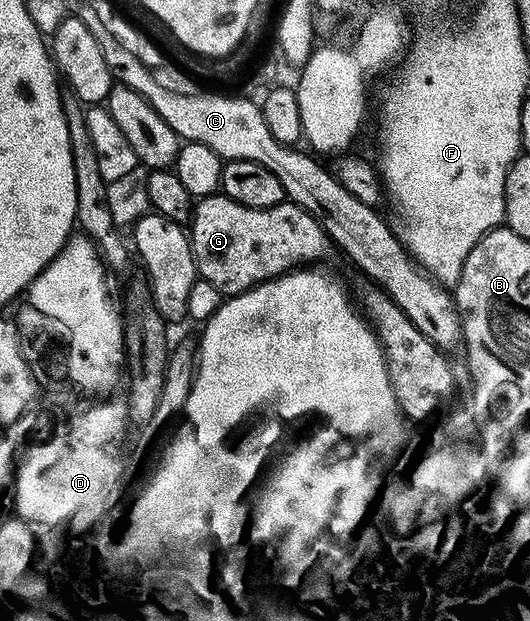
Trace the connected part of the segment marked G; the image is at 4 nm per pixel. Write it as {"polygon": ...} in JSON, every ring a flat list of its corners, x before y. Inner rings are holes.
{"polygon":[[223,194,201,196,195,201,190,239,197,277,218,286,224,298,249,292,256,284,301,266,315,265,334,248,324,227,297,204,251,208]]}

